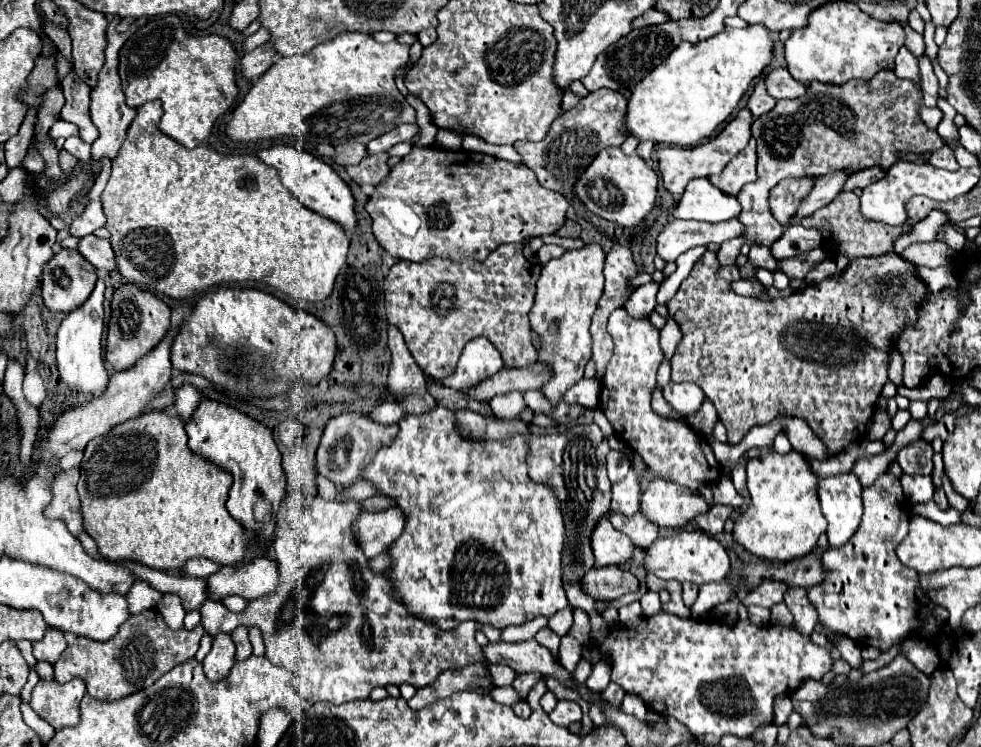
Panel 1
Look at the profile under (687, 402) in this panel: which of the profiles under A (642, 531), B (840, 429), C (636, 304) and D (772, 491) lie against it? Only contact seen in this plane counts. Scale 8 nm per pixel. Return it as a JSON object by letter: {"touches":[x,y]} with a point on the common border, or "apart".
{"A":"apart","B":{"touches":[693,383]},"C":"apart","D":"apart"}

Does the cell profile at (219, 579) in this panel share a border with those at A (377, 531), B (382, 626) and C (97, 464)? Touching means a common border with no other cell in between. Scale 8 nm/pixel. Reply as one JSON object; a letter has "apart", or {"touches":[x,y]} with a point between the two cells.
{"A":"apart","B":{"touches":[276,589]},"C":{"touches":[231,565]}}

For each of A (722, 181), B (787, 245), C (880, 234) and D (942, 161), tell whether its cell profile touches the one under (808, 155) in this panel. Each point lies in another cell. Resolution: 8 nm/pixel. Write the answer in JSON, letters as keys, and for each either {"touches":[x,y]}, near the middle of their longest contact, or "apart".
{"A":{"touches":[756,167]},"B":{"touches":[777,239]},"C":"apart","D":{"touches":[939,148]}}

